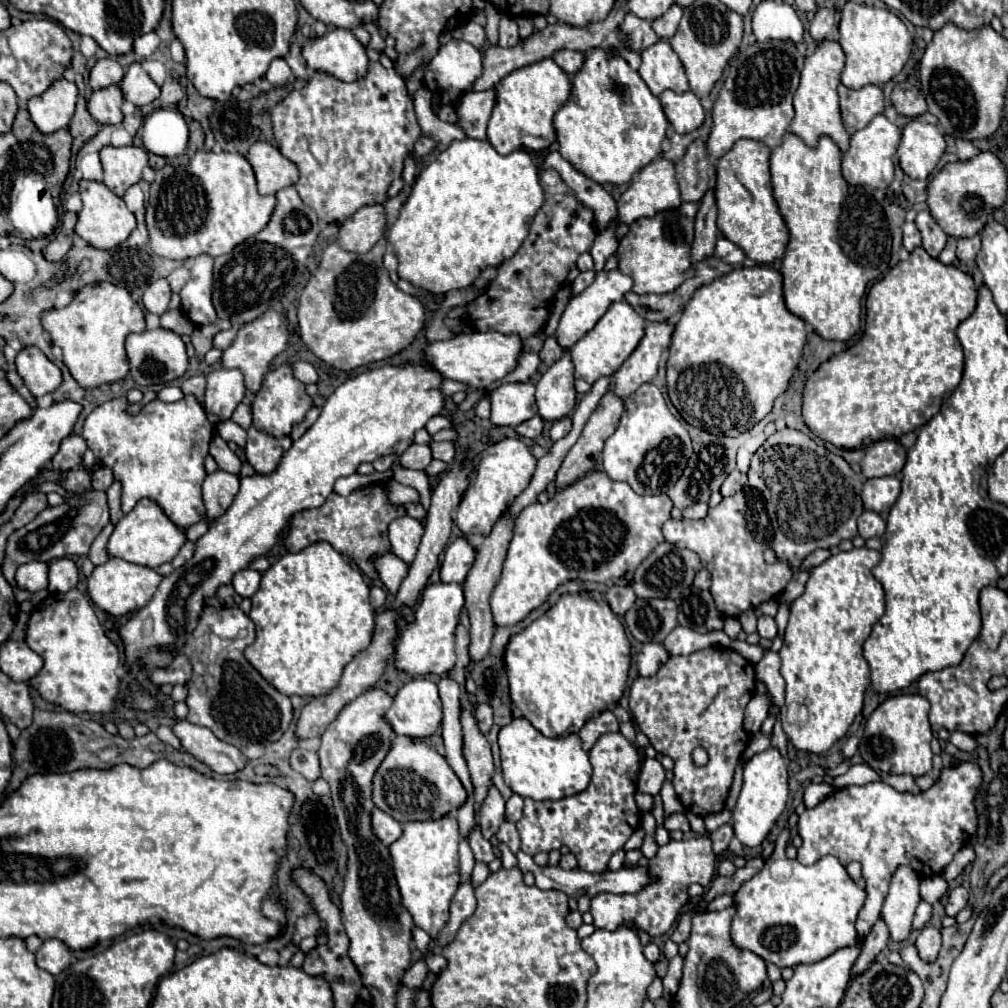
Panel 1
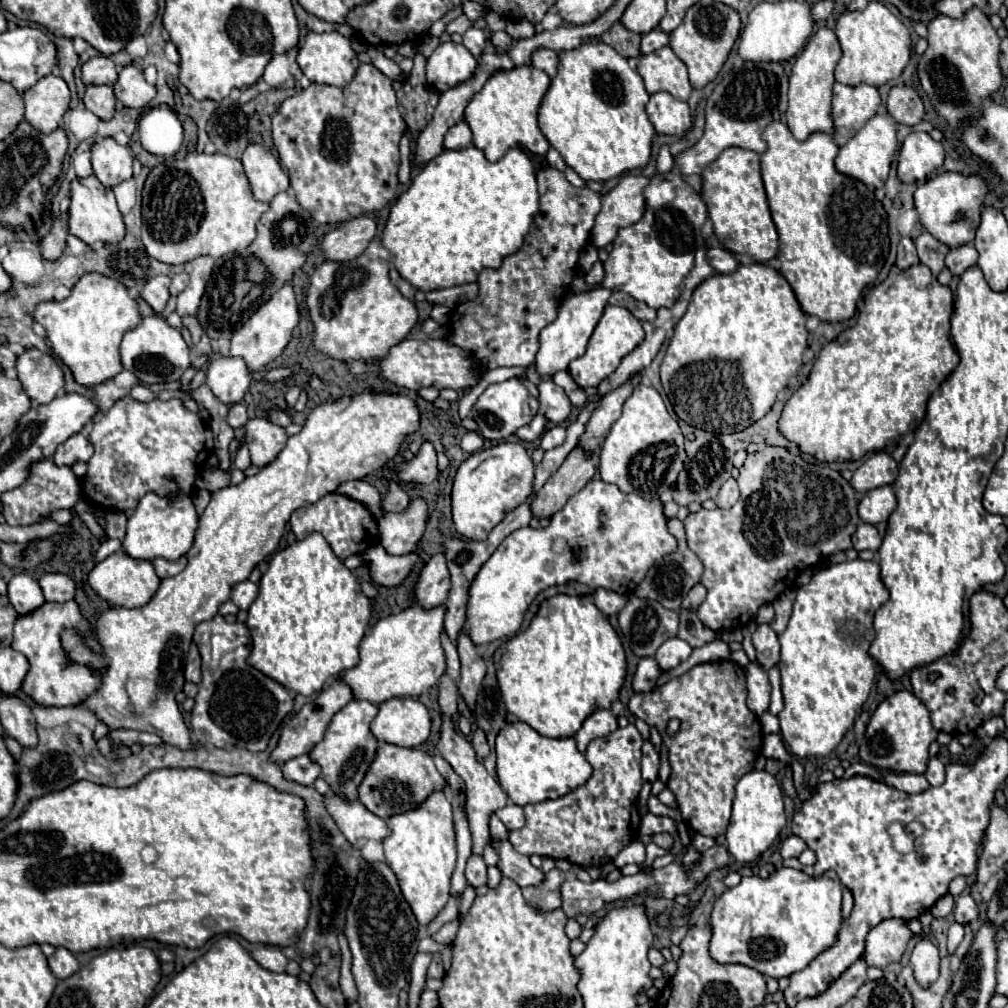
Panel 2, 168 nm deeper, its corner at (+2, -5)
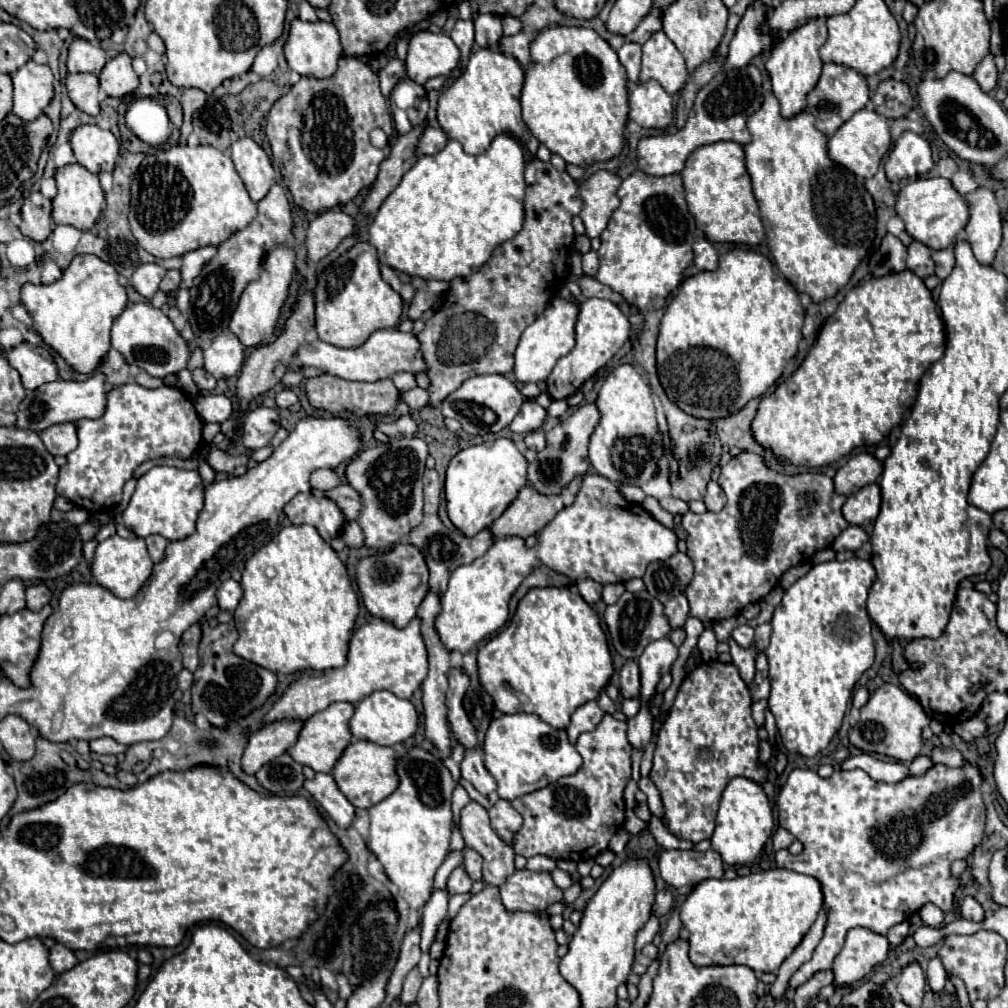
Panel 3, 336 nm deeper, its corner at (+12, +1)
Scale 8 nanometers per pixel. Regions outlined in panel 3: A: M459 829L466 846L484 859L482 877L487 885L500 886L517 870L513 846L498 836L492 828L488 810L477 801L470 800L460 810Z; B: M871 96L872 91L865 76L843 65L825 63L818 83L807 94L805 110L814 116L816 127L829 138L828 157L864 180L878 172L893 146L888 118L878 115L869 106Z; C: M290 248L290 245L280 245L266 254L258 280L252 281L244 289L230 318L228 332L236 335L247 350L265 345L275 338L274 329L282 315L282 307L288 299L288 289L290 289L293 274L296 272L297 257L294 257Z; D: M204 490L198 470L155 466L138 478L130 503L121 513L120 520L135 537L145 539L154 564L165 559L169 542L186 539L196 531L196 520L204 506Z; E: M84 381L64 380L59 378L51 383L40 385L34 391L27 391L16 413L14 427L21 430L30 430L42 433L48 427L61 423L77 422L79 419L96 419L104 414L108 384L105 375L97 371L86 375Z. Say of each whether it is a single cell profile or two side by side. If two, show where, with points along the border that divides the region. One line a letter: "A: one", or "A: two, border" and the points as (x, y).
A: one
B: two, border (869, 106), (864, 106), (854, 112), (829, 138)
C: one
D: two, border (144, 538), (149, 534), (159, 534), (169, 541)
E: one

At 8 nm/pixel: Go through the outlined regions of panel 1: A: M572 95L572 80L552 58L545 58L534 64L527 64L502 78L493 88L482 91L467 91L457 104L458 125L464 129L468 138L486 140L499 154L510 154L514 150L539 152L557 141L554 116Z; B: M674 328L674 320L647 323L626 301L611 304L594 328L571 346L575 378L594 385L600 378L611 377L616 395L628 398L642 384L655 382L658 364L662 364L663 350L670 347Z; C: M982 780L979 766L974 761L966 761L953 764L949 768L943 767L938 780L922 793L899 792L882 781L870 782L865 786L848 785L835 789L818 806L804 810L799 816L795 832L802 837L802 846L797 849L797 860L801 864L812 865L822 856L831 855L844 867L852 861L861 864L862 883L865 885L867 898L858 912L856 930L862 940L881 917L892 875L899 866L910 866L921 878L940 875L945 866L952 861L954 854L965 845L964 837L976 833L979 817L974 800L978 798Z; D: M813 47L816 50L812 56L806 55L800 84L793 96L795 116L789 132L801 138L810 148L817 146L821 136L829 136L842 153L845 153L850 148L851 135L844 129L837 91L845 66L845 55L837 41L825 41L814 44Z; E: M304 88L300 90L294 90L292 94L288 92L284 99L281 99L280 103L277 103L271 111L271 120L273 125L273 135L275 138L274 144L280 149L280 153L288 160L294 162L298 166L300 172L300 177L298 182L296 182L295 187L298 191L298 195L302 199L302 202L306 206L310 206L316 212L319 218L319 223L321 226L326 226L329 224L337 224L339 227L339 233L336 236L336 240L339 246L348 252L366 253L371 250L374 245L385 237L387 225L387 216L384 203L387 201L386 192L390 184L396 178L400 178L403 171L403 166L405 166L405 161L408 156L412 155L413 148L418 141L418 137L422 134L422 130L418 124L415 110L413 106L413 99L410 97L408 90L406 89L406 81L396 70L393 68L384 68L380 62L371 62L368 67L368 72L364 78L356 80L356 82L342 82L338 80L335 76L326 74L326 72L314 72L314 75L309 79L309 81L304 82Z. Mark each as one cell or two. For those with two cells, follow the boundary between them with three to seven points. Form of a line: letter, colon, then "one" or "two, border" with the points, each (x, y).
A: two, border (495, 87), (495, 104), (491, 110), (486, 127), (487, 138)
B: two, border (647, 323), (637, 346), (614, 372), (612, 377)
C: one
D: one
E: two, border (382, 205), (380, 203), (363, 205), (338, 226)

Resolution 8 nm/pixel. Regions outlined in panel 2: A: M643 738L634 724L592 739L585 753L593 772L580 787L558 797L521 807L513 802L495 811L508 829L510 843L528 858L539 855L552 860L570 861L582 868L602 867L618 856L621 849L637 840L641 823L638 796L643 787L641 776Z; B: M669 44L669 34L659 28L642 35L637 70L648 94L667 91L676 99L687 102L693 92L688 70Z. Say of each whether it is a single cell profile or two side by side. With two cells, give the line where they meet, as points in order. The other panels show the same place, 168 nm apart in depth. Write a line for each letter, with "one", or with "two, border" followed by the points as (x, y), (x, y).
A: two, border (523, 808), (525, 823), (509, 832)
B: two, border (668, 44), (664, 44), (650, 53), (641, 56)

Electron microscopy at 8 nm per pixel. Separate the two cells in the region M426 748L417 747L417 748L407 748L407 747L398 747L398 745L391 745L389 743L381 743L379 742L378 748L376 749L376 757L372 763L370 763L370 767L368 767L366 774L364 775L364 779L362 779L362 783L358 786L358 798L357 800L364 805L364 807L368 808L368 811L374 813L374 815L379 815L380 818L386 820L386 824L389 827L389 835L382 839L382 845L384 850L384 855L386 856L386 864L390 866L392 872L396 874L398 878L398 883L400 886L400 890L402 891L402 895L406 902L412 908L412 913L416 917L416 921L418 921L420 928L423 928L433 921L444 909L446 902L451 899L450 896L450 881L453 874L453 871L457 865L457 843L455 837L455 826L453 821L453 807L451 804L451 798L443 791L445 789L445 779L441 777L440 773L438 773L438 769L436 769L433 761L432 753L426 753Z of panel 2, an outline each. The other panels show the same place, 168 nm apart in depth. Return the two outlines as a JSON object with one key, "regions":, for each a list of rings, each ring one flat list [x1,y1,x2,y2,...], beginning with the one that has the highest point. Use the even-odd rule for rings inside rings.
{"regions":[[[379,742,376,757,370,763,362,783,358,786,357,800,368,808,368,811,385,820,392,815,417,807,417,804,423,803,432,791,444,790,445,779,438,773,432,753,422,751,425,749,398,747,398,745]],[[443,790,432,791,410,811,388,817,389,835,382,839,386,864,396,874,402,895,412,908,420,928,433,921,451,899,450,881,457,865,457,843,451,798]]]}

